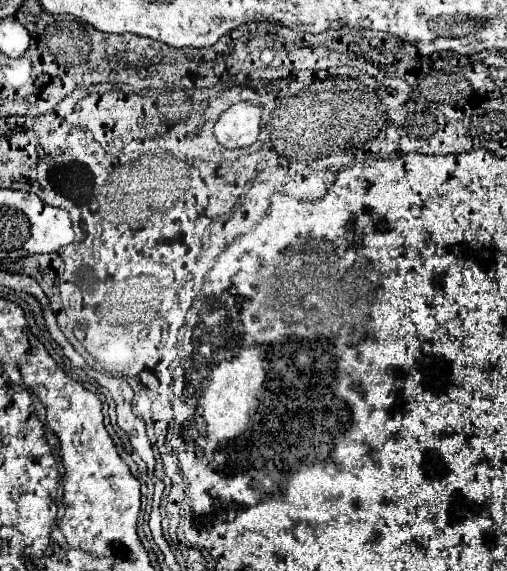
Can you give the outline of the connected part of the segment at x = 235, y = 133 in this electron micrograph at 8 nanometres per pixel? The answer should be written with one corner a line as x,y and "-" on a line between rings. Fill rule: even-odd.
240,101
226,109
214,125
216,139
228,149
254,145
260,135
262,107
252,101

